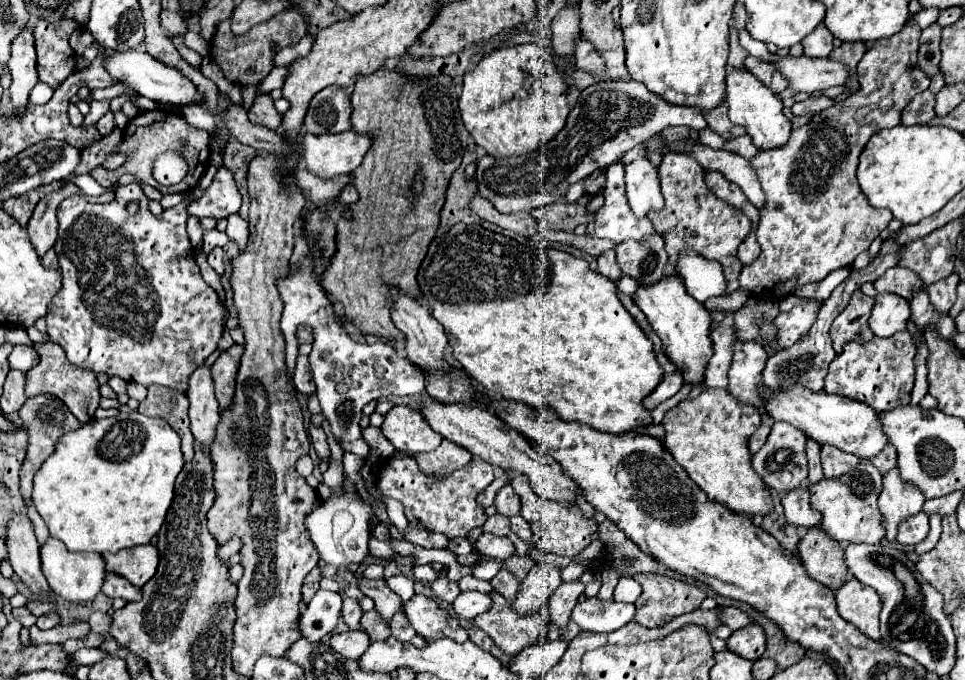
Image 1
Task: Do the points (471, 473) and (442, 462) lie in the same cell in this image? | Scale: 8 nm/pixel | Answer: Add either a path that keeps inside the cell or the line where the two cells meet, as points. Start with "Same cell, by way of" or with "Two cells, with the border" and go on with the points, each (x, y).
Two cells, with the border (415, 458), (418, 466), (426, 474), (442, 477), (466, 466), (473, 457)

